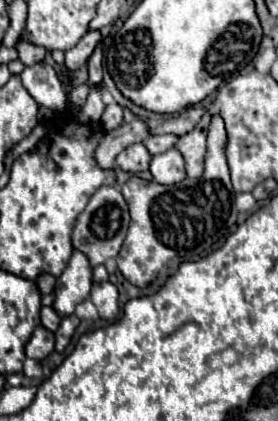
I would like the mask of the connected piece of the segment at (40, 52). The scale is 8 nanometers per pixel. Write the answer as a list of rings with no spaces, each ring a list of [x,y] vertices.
[[[24,39],[24,41],[18,43],[18,55],[20,55],[20,61],[28,67],[28,65],[34,65],[34,63],[44,61],[46,49],[36,47],[36,45],[32,45],[32,43],[28,43],[28,41]]]

